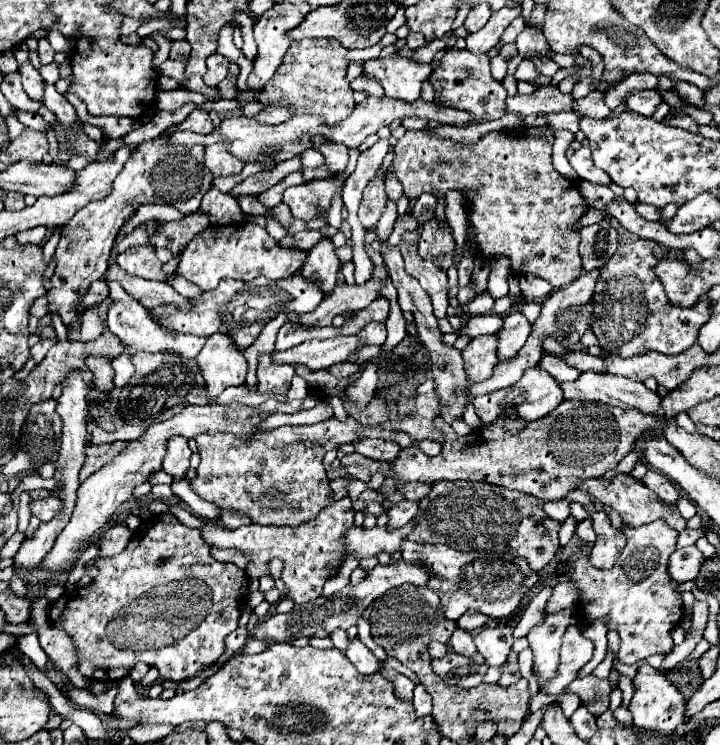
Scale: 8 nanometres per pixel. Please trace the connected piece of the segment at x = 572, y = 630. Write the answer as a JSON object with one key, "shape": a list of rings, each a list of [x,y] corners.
{"shape":[[[570,626],[568,632],[564,634],[564,644],[560,652],[560,666],[558,666],[558,676],[544,686],[544,694],[558,696],[572,680],[576,680],[580,668],[590,662],[594,654],[594,642],[586,640],[580,632],[578,626]]]}

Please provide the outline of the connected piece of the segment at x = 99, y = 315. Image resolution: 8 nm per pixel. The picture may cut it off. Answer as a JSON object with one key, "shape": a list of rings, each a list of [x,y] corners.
{"shape":[[[108,296],[104,302],[88,307],[82,316],[80,332],[71,333],[71,329],[68,329],[70,340],[80,342],[96,340],[100,336],[100,332],[103,332],[103,324],[112,303],[111,297]]]}

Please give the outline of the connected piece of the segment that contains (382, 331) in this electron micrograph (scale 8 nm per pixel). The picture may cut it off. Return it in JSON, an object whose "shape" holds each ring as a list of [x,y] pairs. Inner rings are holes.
{"shape":[[[370,322],[360,332],[358,338],[364,338],[364,344],[384,344],[386,342],[386,326],[384,322]]]}

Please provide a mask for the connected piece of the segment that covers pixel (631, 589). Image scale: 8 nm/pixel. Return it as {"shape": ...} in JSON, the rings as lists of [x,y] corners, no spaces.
{"shape":[[[652,522],[644,524],[638,528],[624,526],[624,536],[626,536],[626,548],[616,560],[612,570],[598,570],[590,564],[588,558],[580,558],[574,564],[574,576],[572,582],[580,590],[580,614],[588,620],[596,620],[602,616],[610,618],[610,628],[618,630],[620,634],[620,650],[618,650],[618,662],[622,664],[636,664],[652,654],[668,654],[674,648],[670,630],[682,620],[684,612],[678,610],[682,608],[682,594],[678,592],[678,582],[670,578],[668,574],[668,558],[676,550],[676,540],[678,532],[672,530],[666,522]]]}

